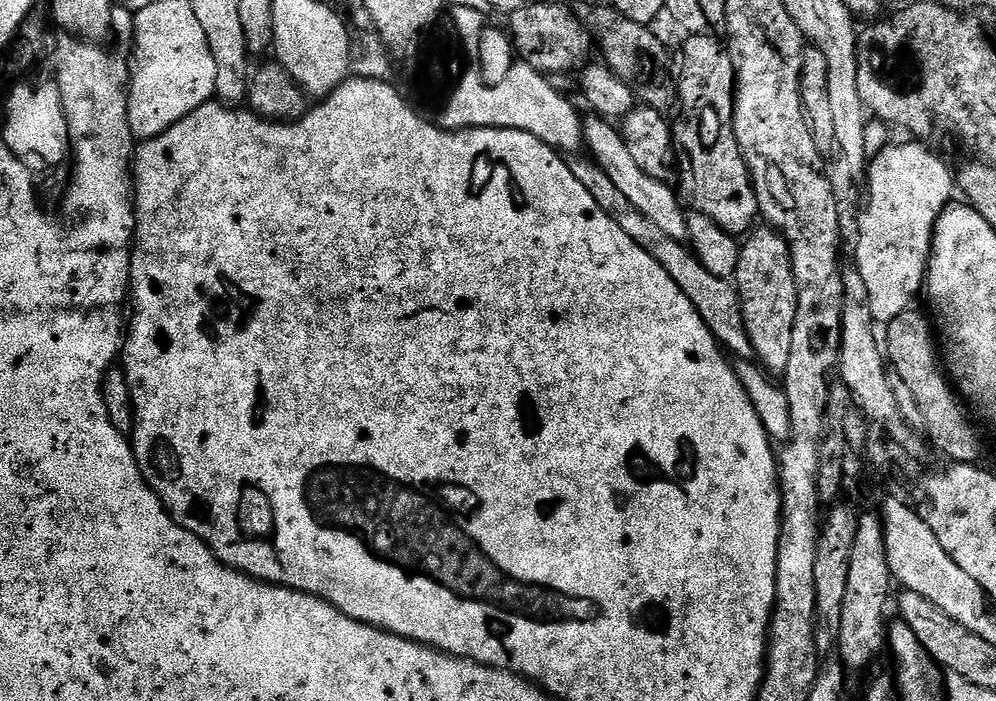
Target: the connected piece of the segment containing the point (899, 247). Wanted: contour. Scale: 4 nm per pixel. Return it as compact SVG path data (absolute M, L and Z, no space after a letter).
M916 140L906 144L889 144L871 159L868 168L870 178L870 200L861 213L860 244L854 250L856 270L866 284L868 304L877 323L887 324L899 314L913 307L913 300L926 284L928 261L931 257L932 237L936 222L953 199L956 182L945 162L930 149Z

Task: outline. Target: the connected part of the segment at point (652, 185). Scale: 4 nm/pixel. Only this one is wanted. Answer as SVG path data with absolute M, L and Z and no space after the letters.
M604 118L591 119L584 120L586 146L594 152L592 154L595 156L596 163L604 169L610 182L614 182L614 186L618 186L618 190L622 190L622 194L626 194L626 198L630 198L632 205L646 218L650 218L650 222L654 222L654 226L658 226L664 234L681 242L687 241L689 239L689 213L686 211L677 189L671 183L650 178L650 174L645 174L637 166L630 155L630 150L626 150L626 142L619 127L613 126Z

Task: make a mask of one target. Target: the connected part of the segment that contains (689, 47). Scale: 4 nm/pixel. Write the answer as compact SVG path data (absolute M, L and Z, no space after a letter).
M692 34L687 39L684 64L682 60L678 72L678 104L681 109L684 107L684 117L672 124L672 147L678 157L678 192L693 213L714 218L727 232L740 238L753 231L757 223L755 220L760 216L760 206L752 175L748 173L748 164L740 150L740 143L736 141L736 129L732 126L732 116L736 113L736 67L731 52L719 35Z

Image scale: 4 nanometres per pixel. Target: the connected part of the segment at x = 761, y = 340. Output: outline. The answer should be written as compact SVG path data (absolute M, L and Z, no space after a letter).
M757 227L743 241L734 285L741 298L742 314L745 316L745 326L755 357L762 361L763 367L769 373L783 374L790 362L790 346L794 343L798 290L794 278L792 251L788 248L787 240L775 228L763 227Z

